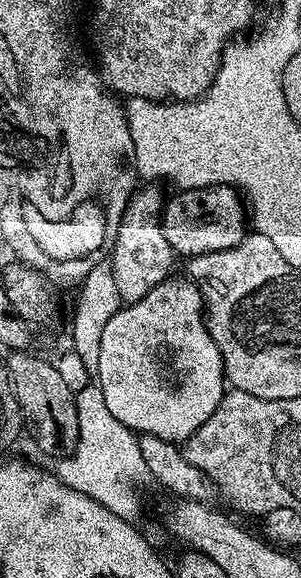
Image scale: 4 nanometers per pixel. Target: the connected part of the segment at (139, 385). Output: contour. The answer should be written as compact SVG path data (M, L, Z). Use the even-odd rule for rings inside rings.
M167 277L161 284L157 284L157 288L153 288L145 296L141 296L141 300L120 305L119 310L113 316L113 320L109 320L109 324L105 324L105 332L101 332L101 356L99 357L97 385L105 396L105 404L109 408L109 412L113 412L113 416L117 416L117 420L121 420L121 424L125 424L130 430L134 430L136 435L152 434L166 442L182 444L191 438L193 432L197 432L197 428L201 428L201 424L205 424L205 420L209 420L215 409L218 408L225 393L225 375L221 352L217 348L213 336L207 330L207 319L201 292L195 287L194 282L186 277L175 277Z

